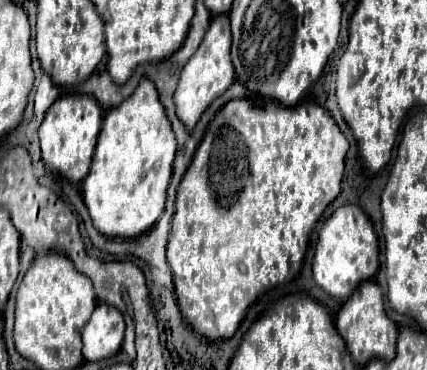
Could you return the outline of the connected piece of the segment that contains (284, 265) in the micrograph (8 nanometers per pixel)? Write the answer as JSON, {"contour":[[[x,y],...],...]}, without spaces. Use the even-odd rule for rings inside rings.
{"contour":[[[233,99],[215,115],[179,183],[177,213],[171,221],[167,247],[177,305],[197,333],[211,339],[233,337],[245,309],[259,293],[291,281],[299,273],[309,233],[327,205],[341,193],[347,151],[349,143],[333,117],[311,101],[287,109],[269,99],[265,103]]]}

